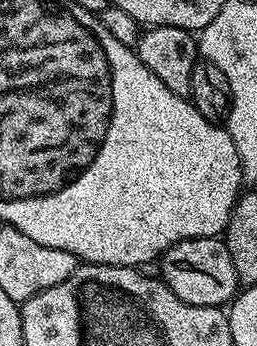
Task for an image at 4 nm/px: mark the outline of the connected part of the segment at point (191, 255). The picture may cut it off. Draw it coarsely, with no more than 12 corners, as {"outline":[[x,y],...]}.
{"outline":[[223,238],[165,251],[161,280],[179,300],[222,307],[240,287]]}

